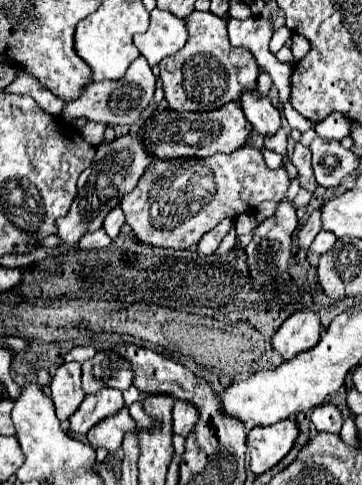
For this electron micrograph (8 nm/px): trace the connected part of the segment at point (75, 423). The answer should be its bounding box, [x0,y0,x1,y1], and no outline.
[69,388,125,434]

